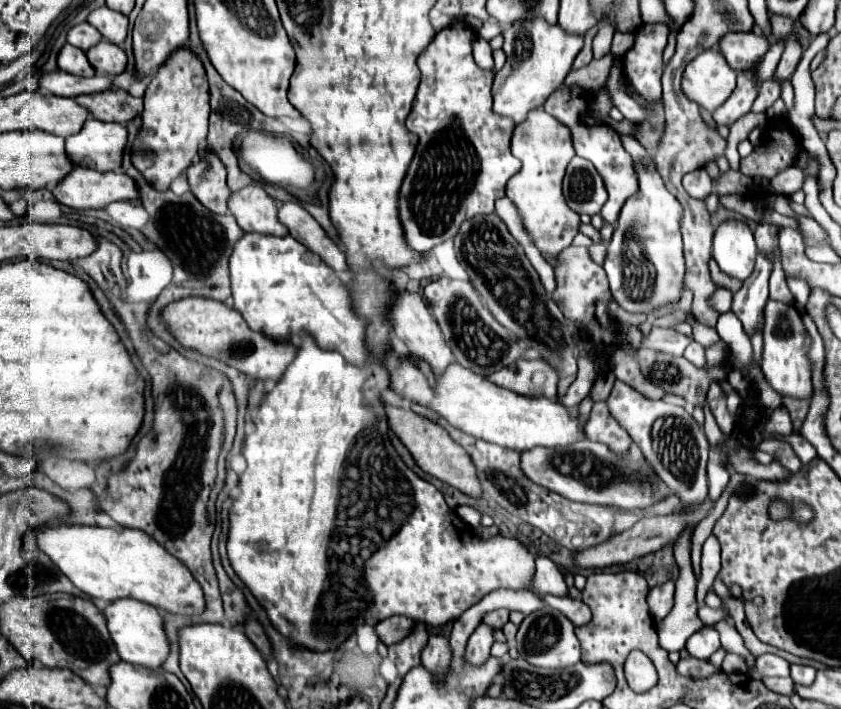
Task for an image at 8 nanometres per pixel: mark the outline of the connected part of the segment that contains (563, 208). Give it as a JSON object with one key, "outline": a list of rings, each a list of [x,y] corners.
{"outline":[[[543,109],[531,111],[523,123],[519,123],[513,131],[511,151],[517,159],[521,159],[523,167],[517,175],[513,175],[507,183],[507,197],[517,205],[523,225],[527,233],[533,237],[533,243],[543,255],[559,255],[565,247],[571,245],[577,235],[579,215],[571,211],[561,193],[561,181],[565,175],[567,163],[575,157],[569,129],[561,125],[555,117],[545,113]]]}

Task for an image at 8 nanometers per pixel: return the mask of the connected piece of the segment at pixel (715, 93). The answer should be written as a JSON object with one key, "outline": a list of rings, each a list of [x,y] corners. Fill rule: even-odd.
{"outline":[[[707,49],[691,61],[683,73],[683,91],[707,111],[723,105],[733,93],[737,73],[727,65],[719,49]]]}

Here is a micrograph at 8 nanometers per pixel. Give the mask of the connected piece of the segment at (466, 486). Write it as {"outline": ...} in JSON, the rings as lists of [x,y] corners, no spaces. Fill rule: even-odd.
{"outline":[[[385,405],[385,409],[387,409],[391,429],[397,433],[397,437],[403,441],[403,445],[409,449],[409,453],[413,455],[413,459],[425,473],[437,477],[443,483],[449,483],[451,487],[459,489],[461,493],[465,493],[473,499],[483,497],[483,487],[479,485],[479,477],[477,477],[477,471],[475,471],[475,465],[473,465],[469,453],[461,445],[457,445],[443,427],[439,427],[437,423],[433,423],[425,417],[419,417],[411,409],[399,409],[399,407],[391,407],[391,405]]]}

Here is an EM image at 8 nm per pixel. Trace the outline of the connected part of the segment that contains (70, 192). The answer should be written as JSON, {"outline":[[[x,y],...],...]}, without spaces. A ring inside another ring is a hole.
{"outline":[[[73,167],[69,175],[65,175],[53,189],[51,193],[61,205],[73,207],[73,209],[101,209],[113,201],[129,201],[137,199],[137,187],[129,175],[123,171],[107,171],[99,173],[95,169],[83,169],[83,167]]]}

